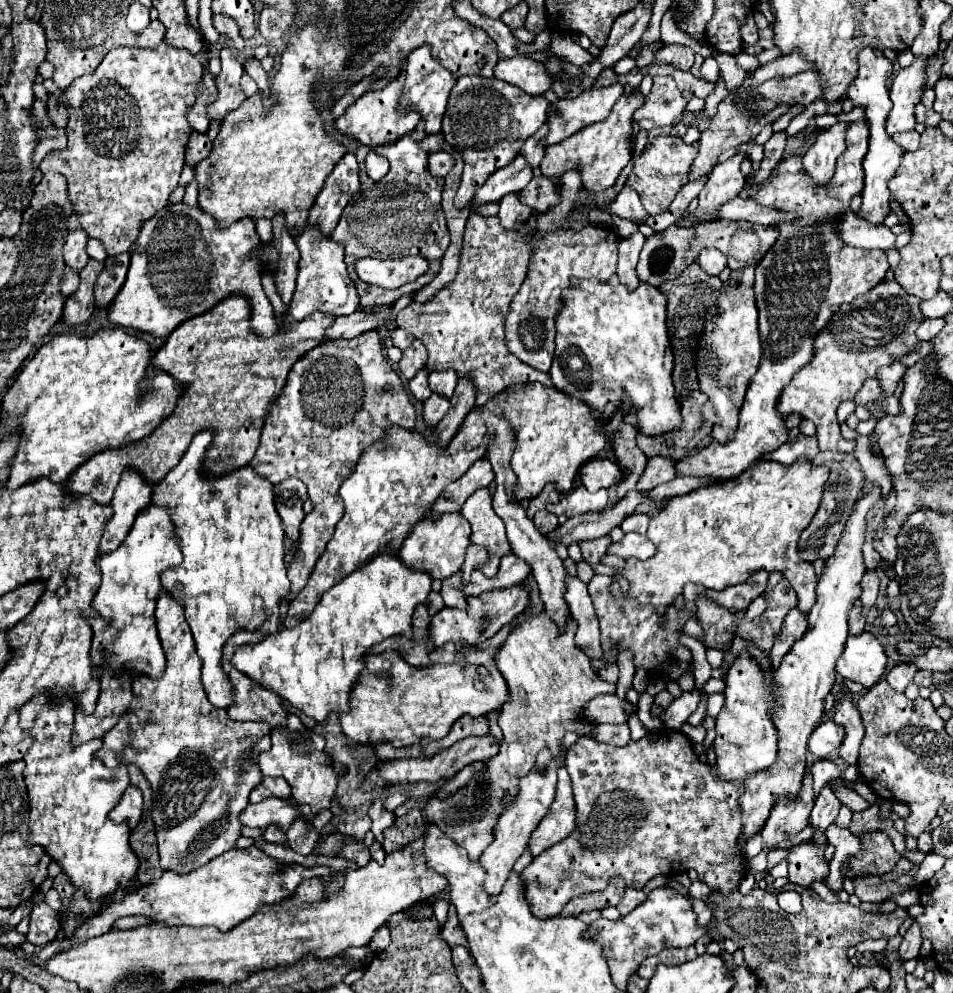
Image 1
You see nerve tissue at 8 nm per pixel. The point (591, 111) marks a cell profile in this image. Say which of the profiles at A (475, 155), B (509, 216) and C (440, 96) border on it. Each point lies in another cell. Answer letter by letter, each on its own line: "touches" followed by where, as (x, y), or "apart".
A: touches (547, 112)
B: apart
C: apart

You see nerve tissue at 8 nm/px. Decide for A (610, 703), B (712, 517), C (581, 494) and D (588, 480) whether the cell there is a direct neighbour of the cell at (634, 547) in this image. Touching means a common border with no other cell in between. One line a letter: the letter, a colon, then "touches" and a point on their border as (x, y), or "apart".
A: apart
B: touches (647, 558)
C: apart
D: apart

